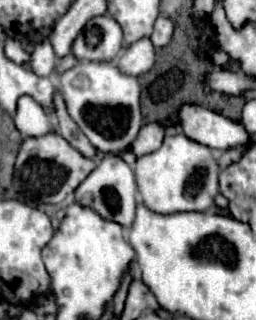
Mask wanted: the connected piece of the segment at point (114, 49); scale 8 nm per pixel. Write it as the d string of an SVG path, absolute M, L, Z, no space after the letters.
M110 16L92 18L86 28L80 32L78 40L72 46L72 54L76 60L92 60L92 62L112 62L118 58L122 48L122 28L118 28L116 20Z

